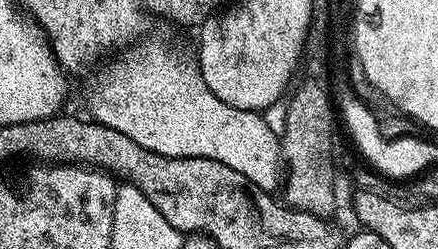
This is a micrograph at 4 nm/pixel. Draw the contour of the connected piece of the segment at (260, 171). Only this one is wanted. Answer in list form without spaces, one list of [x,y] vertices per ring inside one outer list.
[[[151,46],[148,50],[128,49],[120,53],[116,62],[111,63],[107,71],[99,78],[99,90],[88,96],[91,105],[90,117],[105,124],[105,128],[117,128],[125,132],[129,140],[141,144],[154,154],[166,158],[208,158],[217,160],[233,172],[241,172],[257,188],[274,191],[281,182],[281,163],[279,160],[280,135],[271,131],[269,123],[258,110],[238,110],[213,96],[199,74],[198,65],[182,58],[175,50],[166,50],[163,46]]]

